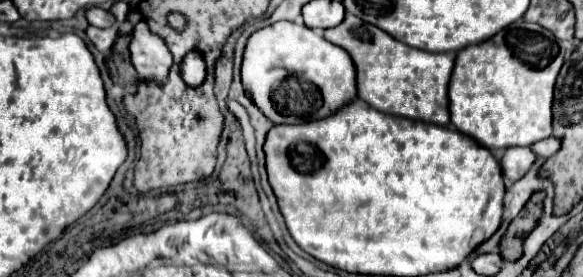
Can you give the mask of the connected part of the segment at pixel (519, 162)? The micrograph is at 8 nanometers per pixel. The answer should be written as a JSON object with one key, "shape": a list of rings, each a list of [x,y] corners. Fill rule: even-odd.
{"shape":[[[510,147],[504,151],[500,165],[506,179],[518,181],[532,169],[534,161],[536,161],[536,155],[530,147]]]}

